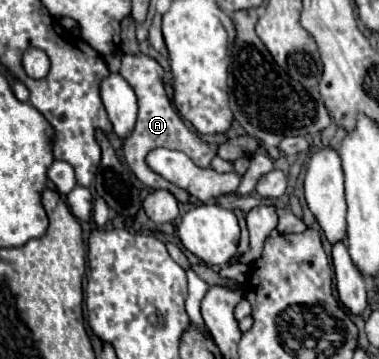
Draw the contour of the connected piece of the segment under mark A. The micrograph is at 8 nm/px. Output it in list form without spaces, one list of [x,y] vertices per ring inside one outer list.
[[[125,54],[121,58],[121,72],[119,72],[127,82],[129,86],[135,90],[137,94],[137,102],[139,102],[139,114],[137,114],[137,124],[135,124],[135,130],[131,132],[131,136],[127,136],[123,140],[123,152],[125,152],[125,160],[129,164],[129,168],[135,172],[135,176],[147,184],[149,188],[153,190],[169,190],[177,202],[181,204],[189,204],[189,194],[177,186],[173,186],[171,182],[167,182],[165,178],[153,174],[153,170],[149,170],[149,166],[145,166],[145,154],[149,150],[153,150],[153,146],[163,146],[163,148],[171,148],[171,150],[181,150],[185,152],[197,166],[201,168],[207,168],[211,158],[215,156],[217,152],[217,146],[213,144],[207,144],[203,142],[195,132],[191,132],[185,122],[181,120],[181,116],[177,114],[177,110],[171,106],[169,98],[167,98],[167,92],[163,88],[163,68],[149,56],[145,54],[137,54],[137,56],[131,56],[131,54]]]

